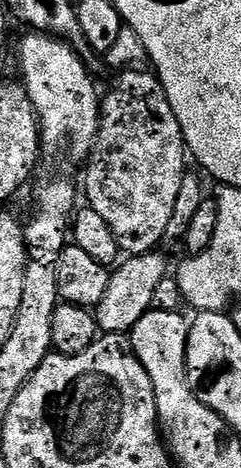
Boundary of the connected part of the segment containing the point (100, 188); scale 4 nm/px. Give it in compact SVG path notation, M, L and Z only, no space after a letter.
M124 70L117 76L120 77L112 93L103 97L100 106L100 130L95 149L86 164L88 169L84 172L82 192L88 195L87 207L95 210L106 226L110 226L121 253L140 256L143 252L153 251L156 243L168 235L170 218L174 218L174 202L178 199L178 189L186 171L186 145L182 126L178 126L178 118L174 118L170 98L166 98L166 90L155 71Z

